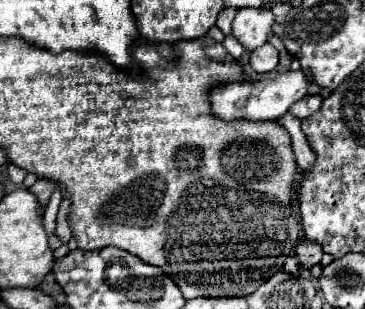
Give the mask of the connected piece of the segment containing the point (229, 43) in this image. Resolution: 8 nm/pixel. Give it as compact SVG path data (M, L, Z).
M226 36L222 44L224 44L224 48L228 50L228 54L230 54L230 56L234 56L234 60L238 60L238 58L242 56L242 52L244 52L244 48L240 46L240 42L238 42L238 40L234 40L234 36Z

